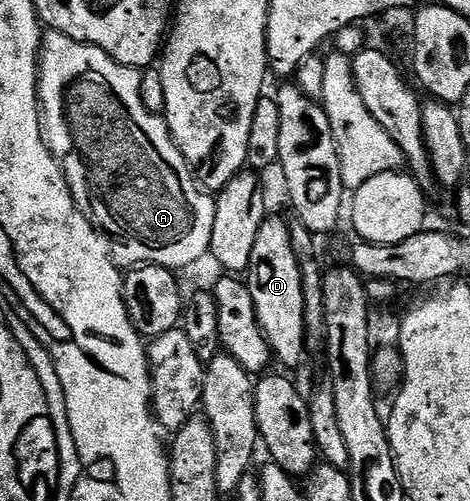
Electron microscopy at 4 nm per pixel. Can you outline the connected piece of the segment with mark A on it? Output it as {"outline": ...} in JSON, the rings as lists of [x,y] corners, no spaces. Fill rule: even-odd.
{"outline":[[[49,30],[43,36],[40,49],[40,110],[44,138],[48,148],[52,150],[52,156],[60,162],[60,168],[64,171],[74,201],[80,206],[81,211],[91,216],[95,226],[111,240],[112,254],[117,264],[132,263],[128,265],[188,269],[191,268],[192,263],[198,260],[198,257],[202,257],[212,250],[216,200],[205,188],[200,186],[193,168],[189,167],[186,157],[180,152],[180,147],[172,140],[172,131],[168,127],[168,120],[164,118],[163,114],[148,111],[146,105],[142,105],[141,78],[141,72],[137,68],[116,63],[101,47],[91,47],[88,43],[74,41],[69,35],[64,35],[60,31]]]}

